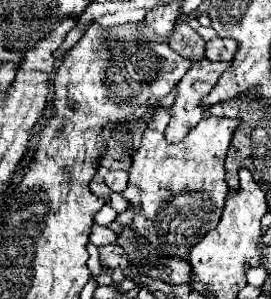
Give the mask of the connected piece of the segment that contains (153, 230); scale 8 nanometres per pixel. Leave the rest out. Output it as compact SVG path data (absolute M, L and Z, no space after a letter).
M160 107L156 109L152 121L148 121L148 129L144 131L142 137L142 145L136 151L136 155L132 157L132 167L130 167L130 179L126 189L122 191L124 199L128 199L132 203L132 207L118 215L114 219L114 223L110 223L108 227L114 233L120 233L124 225L130 225L138 235L144 235L152 249L160 255L180 255L186 257L188 251L206 235L210 233L218 221L220 215L224 211L224 201L226 201L226 193L228 193L228 185L226 185L226 169L224 169L224 159L230 147L230 141L234 137L234 131L240 125L240 119L236 117L204 117L180 143L170 143L164 137L166 125L170 121L170 109L168 107Z

